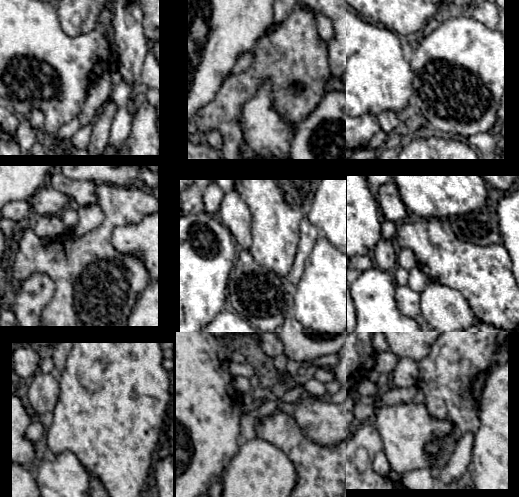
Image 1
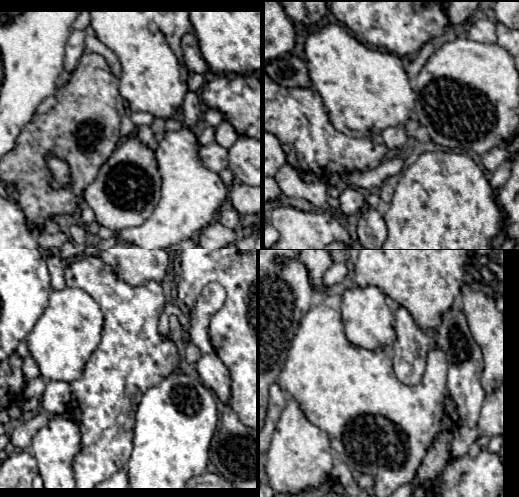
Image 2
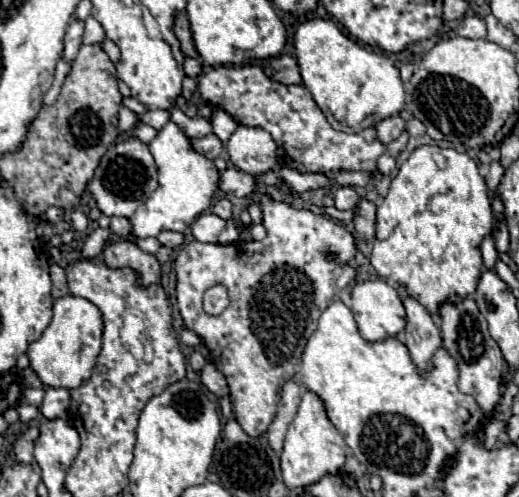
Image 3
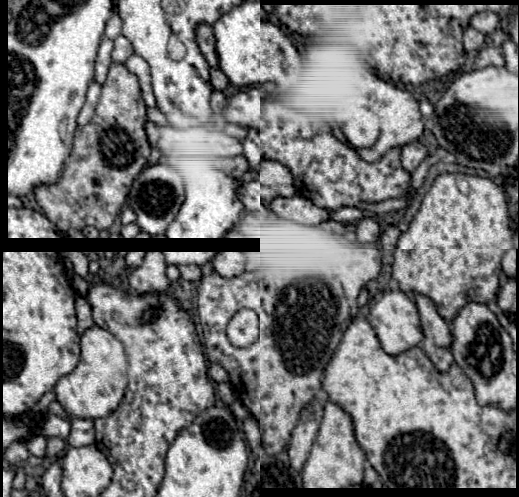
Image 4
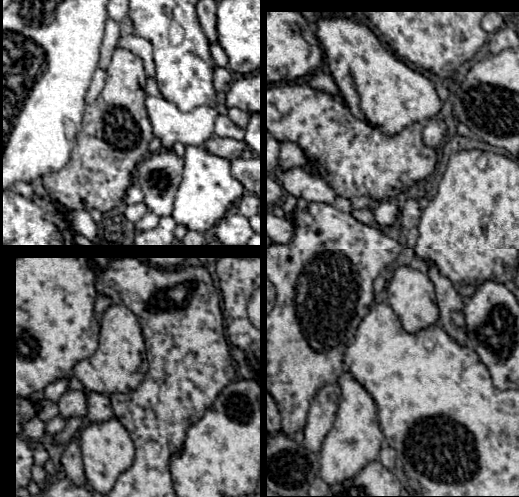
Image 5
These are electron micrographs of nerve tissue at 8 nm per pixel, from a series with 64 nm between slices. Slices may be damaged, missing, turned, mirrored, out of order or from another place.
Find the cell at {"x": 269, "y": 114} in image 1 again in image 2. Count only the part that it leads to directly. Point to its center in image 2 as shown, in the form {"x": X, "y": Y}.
{"x": 61, "y": 172}

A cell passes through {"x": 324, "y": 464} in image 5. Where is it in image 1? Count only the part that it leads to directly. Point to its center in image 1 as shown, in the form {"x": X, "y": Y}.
{"x": 328, "y": 297}

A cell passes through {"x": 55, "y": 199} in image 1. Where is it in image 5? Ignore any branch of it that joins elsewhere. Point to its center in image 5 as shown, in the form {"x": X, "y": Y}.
{"x": 235, "y": 231}

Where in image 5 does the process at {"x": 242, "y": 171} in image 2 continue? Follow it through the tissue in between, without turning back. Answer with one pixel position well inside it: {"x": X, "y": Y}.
{"x": 291, "y": 157}

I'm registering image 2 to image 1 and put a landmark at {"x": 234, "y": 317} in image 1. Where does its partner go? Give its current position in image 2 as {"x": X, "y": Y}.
{"x": 221, "y": 479}

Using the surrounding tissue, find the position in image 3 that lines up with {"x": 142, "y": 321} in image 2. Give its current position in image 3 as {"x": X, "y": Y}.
{"x": 146, "y": 330}

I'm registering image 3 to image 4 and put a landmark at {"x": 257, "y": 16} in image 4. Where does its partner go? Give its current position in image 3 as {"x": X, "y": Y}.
{"x": 226, "y": 0}

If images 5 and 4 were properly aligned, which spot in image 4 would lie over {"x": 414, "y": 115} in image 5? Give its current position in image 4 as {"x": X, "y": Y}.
{"x": 394, "y": 134}

